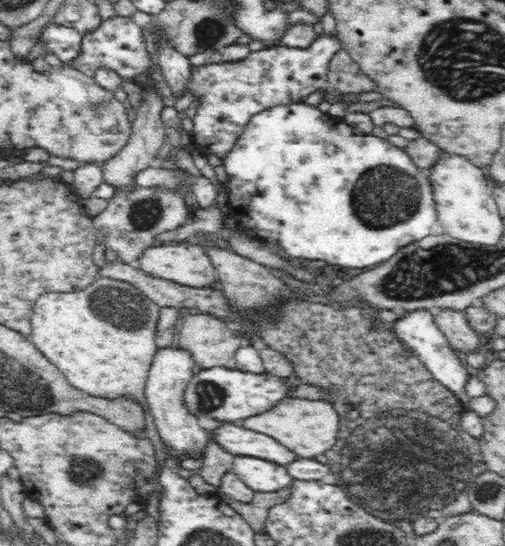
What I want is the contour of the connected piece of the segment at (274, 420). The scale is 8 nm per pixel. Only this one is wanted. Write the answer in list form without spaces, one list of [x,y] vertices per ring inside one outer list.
[[[295,397],[284,401],[268,414],[243,421],[243,425],[245,428],[272,436],[281,445],[293,451],[297,457],[314,459],[336,445],[341,431],[341,415],[337,412],[337,405],[331,404],[330,401]]]

